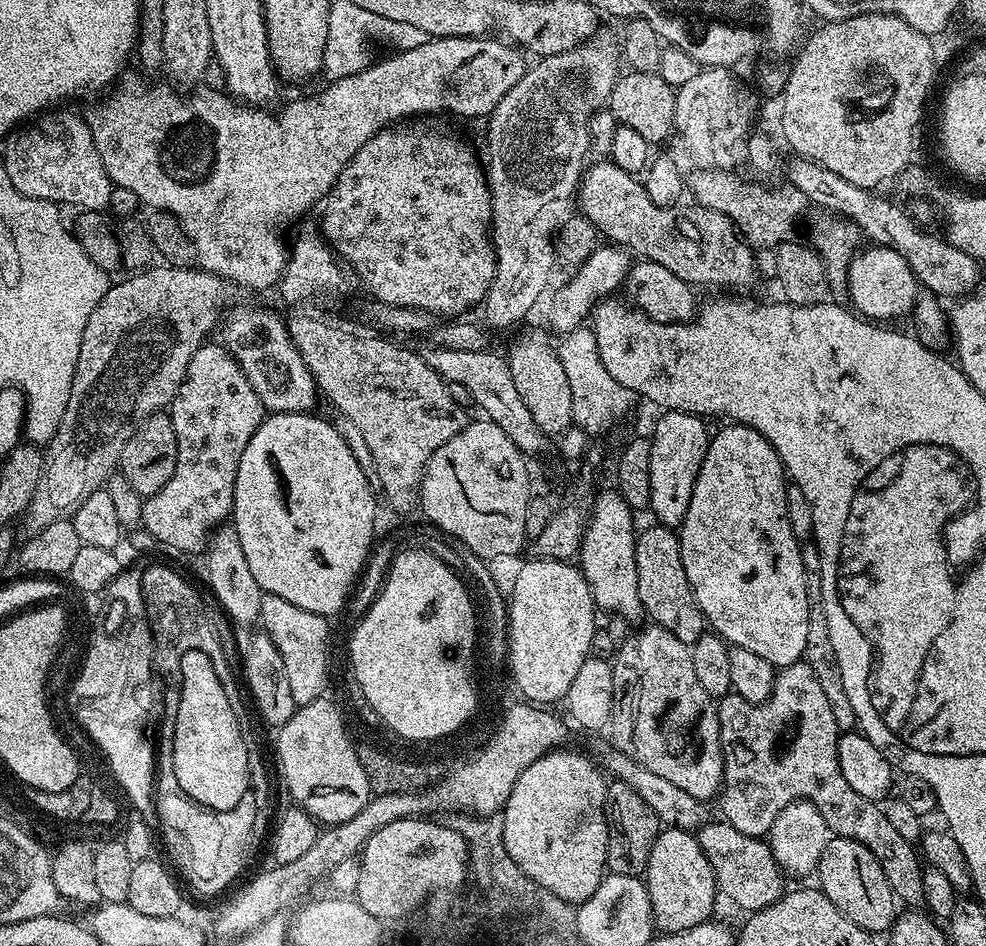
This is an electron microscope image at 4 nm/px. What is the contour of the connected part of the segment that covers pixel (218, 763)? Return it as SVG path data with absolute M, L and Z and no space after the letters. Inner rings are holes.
M188 652L184 656L184 704L180 704L180 728L176 728L176 776L178 784L184 784L196 800L204 800L204 804L216 804L216 808L228 808L228 804L236 804L244 796L249 795L248 758L246 742L242 738L242 730L238 726L238 718L234 718L234 710L228 708L228 699L224 700L224 692L220 692L220 684L216 684L216 672L212 672L212 664L200 656L200 652Z

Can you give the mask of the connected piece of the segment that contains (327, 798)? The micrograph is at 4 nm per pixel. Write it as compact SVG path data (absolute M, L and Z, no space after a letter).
M327 698L299 705L290 722L275 733L274 764L283 787L285 784L292 795L291 803L310 813L313 820L324 826L354 818L373 795L371 786L364 780L366 772L344 741L335 704L336 700Z

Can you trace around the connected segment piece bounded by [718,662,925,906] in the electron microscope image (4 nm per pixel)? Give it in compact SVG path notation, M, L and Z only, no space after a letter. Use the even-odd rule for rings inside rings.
M807 662L779 669L768 700L751 704L746 702L746 698L729 694L719 697L718 711L720 745L724 747L724 783L718 793L718 801L724 811L723 819L734 826L734 830L742 830L742 834L751 836L767 837L775 818L786 806L795 800L809 800L821 812L829 833L862 842L862 846L866 846L866 850L878 858L878 866L882 866L897 901L904 903L905 900L908 906L923 905L922 874L925 865L921 853L915 843L898 836L877 801L862 798L862 794L846 786L846 778L842 778L842 766L838 766L838 742L842 729L838 722L834 722L830 702L826 702L826 693L818 683L818 678L814 678L814 670L810 670Z

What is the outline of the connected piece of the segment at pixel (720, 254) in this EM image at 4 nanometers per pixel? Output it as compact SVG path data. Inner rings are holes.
M600 158L595 162L597 164L587 165L580 181L578 208L583 216L593 223L601 237L609 236L612 239L609 241L627 246L633 253L636 251L637 257L658 262L658 266L666 266L670 274L678 274L678 278L682 278L682 282L687 284L693 286L701 284L704 288L720 288L716 290L731 290L736 294L747 293L744 291L756 280L755 254L757 253L740 235L730 218L695 202L684 202L675 207L655 205L643 183L633 173L622 170L608 158Z

